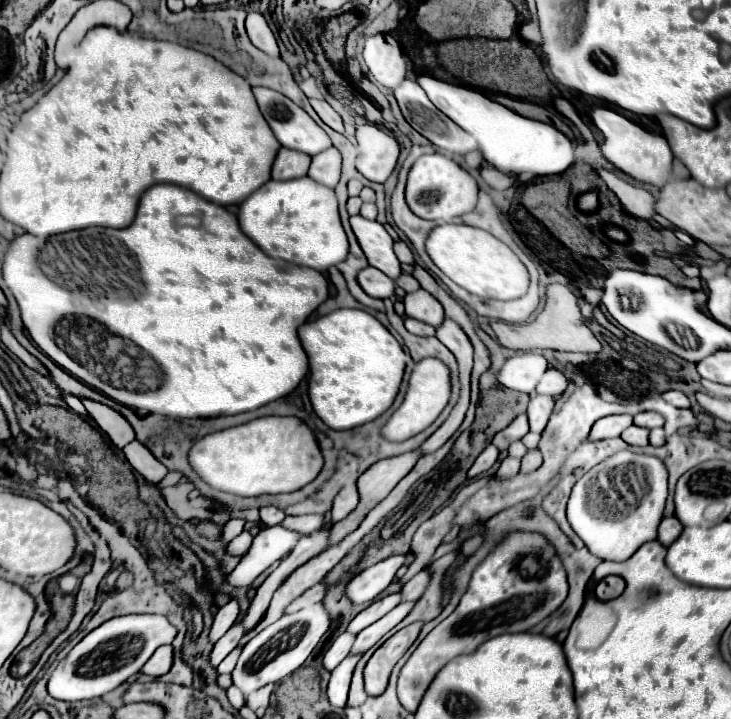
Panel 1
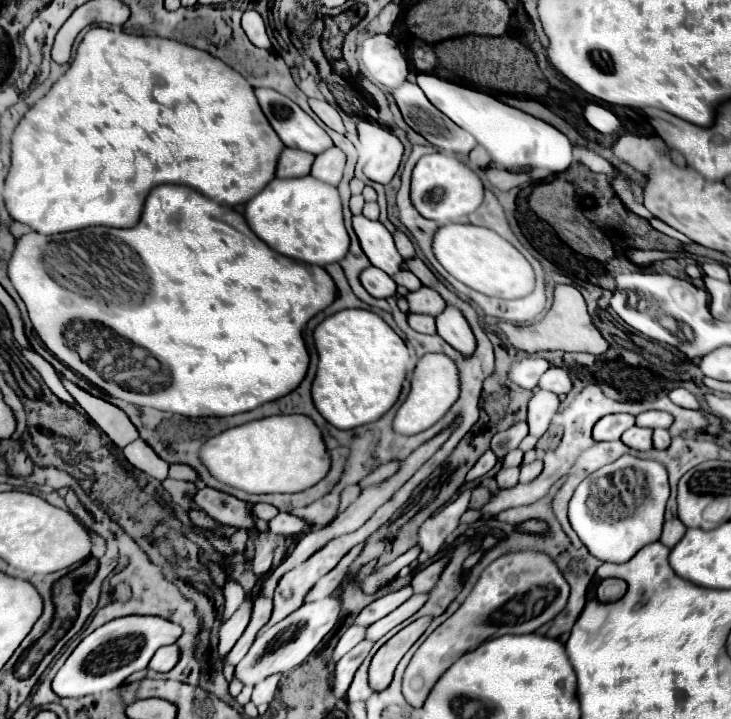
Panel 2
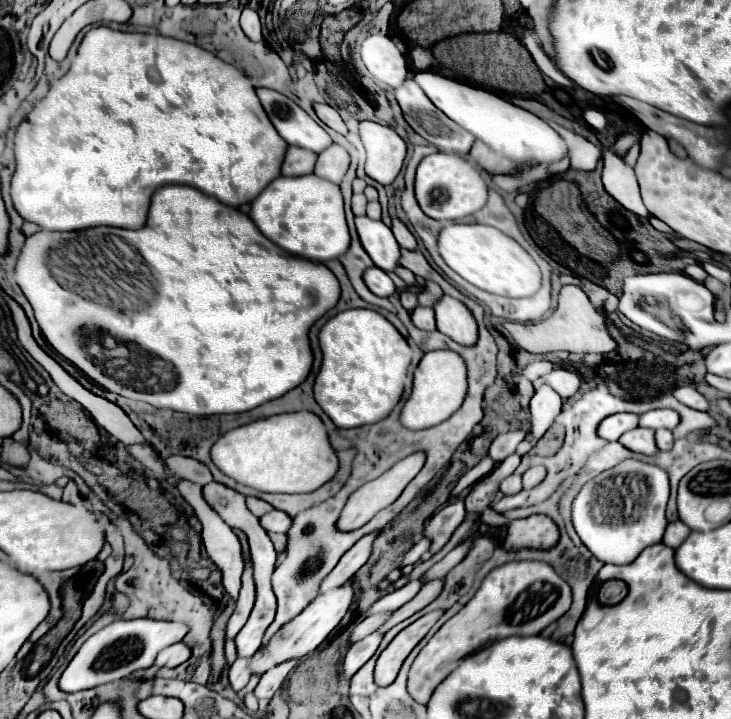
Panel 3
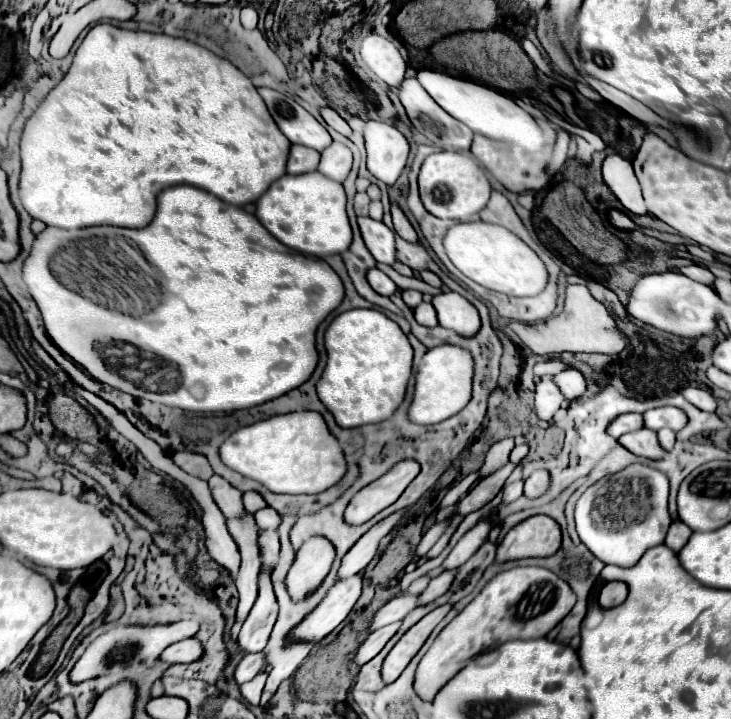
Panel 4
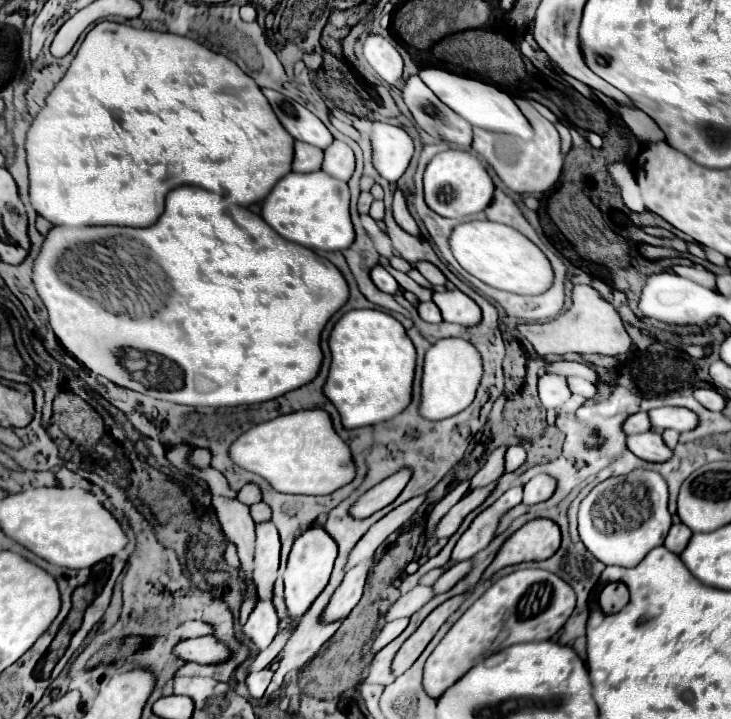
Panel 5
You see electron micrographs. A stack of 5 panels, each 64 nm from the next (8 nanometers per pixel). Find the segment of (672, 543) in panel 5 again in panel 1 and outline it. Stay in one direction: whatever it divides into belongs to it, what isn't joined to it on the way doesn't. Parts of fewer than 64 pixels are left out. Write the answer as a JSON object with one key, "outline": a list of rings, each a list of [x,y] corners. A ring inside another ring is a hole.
{"outline":[[[670,516],[670,518],[662,518],[660,526],[658,526],[658,542],[664,546],[670,546],[682,532],[682,524],[678,518]]]}

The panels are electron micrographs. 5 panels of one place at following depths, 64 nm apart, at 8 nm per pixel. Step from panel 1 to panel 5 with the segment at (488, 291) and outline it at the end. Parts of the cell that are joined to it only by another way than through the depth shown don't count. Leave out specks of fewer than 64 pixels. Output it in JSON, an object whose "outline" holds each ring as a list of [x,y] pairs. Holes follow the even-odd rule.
{"outline":[[[472,220],[466,224],[458,224],[452,230],[448,242],[458,264],[468,274],[492,288],[512,294],[540,294],[552,286],[554,274],[548,258],[536,244],[532,244],[526,236],[510,226],[490,220]]]}

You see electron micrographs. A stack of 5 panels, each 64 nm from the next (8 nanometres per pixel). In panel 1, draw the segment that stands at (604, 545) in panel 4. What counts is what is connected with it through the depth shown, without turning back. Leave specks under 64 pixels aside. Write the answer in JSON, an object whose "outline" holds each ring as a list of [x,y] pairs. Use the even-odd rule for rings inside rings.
{"outline":[[[630,450],[616,452],[608,460],[588,470],[572,488],[568,500],[568,522],[582,538],[586,548],[602,560],[624,562],[644,542],[656,540],[656,530],[662,520],[664,502],[668,496],[668,472],[660,458],[634,454]],[[620,474],[636,474],[636,482],[622,482]]]}

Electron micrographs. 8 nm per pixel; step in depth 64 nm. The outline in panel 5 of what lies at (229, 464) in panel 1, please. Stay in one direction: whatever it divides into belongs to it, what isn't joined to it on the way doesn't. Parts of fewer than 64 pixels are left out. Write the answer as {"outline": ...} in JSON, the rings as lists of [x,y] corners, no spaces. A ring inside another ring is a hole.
{"outline":[[[300,410],[256,424],[248,432],[240,434],[234,440],[234,444],[230,444],[228,456],[236,466],[262,476],[264,480],[268,480],[272,488],[276,488],[276,492],[284,492],[284,494],[330,494],[340,486],[348,484],[356,472],[352,464],[350,448],[334,432],[332,420],[324,410]]]}

